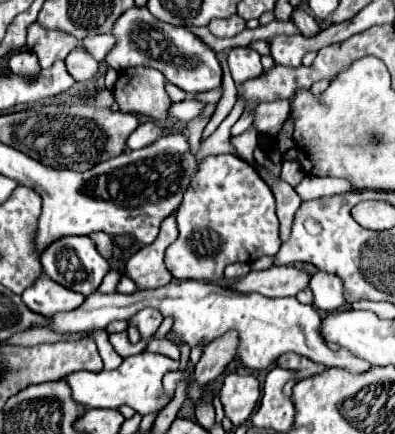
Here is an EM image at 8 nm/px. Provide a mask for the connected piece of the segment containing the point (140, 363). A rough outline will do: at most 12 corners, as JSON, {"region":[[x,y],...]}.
{"region":[[141,352],[111,372],[67,376],[87,408],[131,406],[157,414],[169,404],[163,376],[179,360]]}

